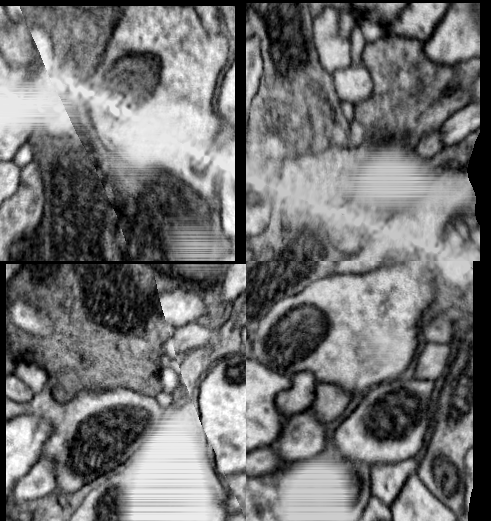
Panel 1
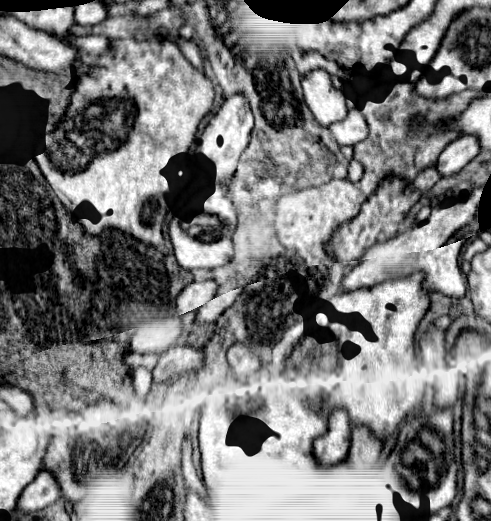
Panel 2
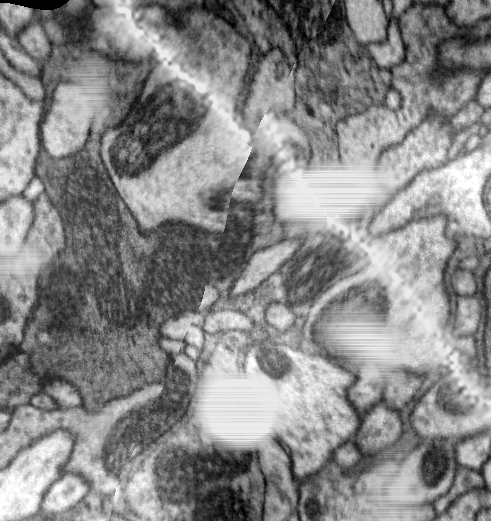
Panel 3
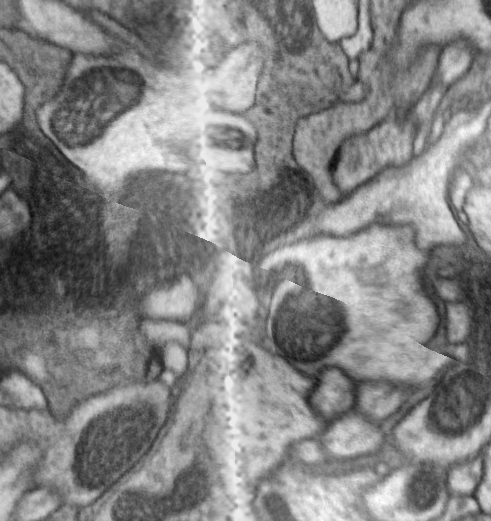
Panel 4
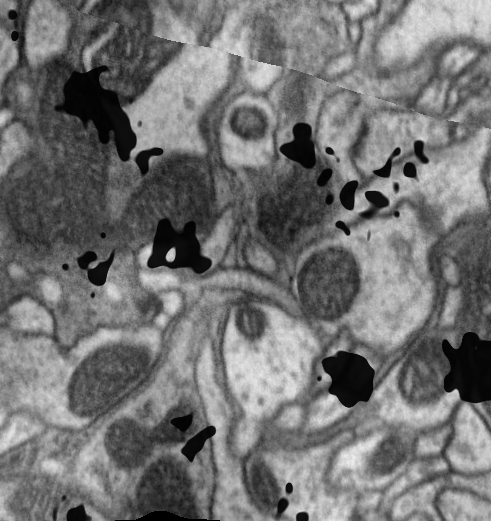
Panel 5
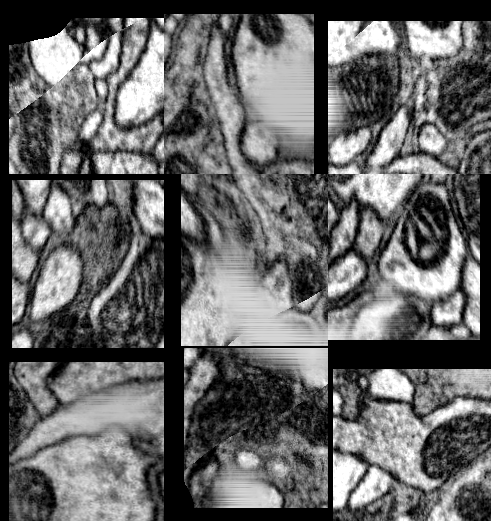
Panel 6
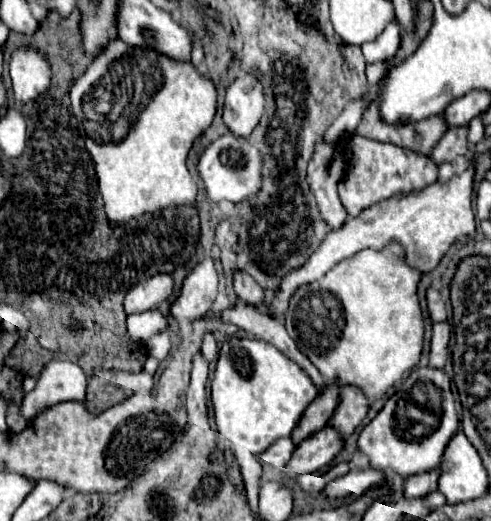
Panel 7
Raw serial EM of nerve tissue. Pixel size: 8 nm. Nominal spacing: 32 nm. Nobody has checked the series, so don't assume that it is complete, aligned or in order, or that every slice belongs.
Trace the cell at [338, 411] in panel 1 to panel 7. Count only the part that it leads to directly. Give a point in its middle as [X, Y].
[354, 407]

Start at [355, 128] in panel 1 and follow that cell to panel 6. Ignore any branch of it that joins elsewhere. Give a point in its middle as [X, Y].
[92, 125]

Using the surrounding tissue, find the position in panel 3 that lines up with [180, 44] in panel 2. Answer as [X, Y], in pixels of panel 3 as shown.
[217, 10]

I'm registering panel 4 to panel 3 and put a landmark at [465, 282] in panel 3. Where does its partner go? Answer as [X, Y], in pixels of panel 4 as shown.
[451, 288]

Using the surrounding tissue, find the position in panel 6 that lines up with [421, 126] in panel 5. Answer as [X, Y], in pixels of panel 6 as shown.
[135, 165]

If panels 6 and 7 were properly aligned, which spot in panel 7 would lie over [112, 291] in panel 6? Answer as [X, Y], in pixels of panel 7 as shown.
[89, 83]

